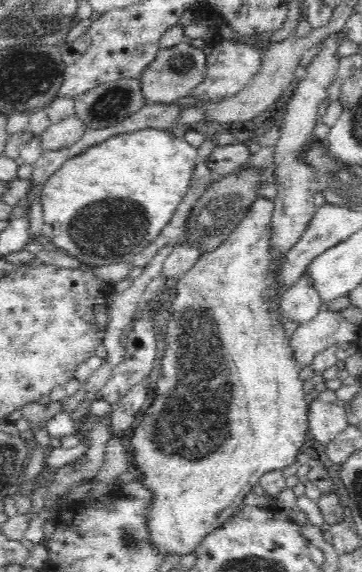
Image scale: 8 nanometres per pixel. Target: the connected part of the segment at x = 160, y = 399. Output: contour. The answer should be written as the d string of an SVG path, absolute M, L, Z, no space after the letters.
M259 197L247 214L233 228L230 236L215 249L208 250L201 258L185 272L177 287L177 300L173 304L173 318L167 324L167 350L162 357L162 374L157 382L156 397L145 411L142 420L134 429L131 436L131 452L129 454L130 469L139 472L141 486L151 494L149 502L144 508L144 523L146 539L155 552L161 556L181 556L194 552L199 541L212 530L219 528L227 518L243 503L243 498L257 484L259 477L270 470L282 470L297 464L297 456L301 446L305 444L308 427L308 406L303 392L303 382L299 378L299 368L291 360L288 347L288 329L279 329L281 324L276 322L275 313L269 313L262 300L262 290L267 286L266 272L268 270L268 239L271 236L271 217L274 203Z

